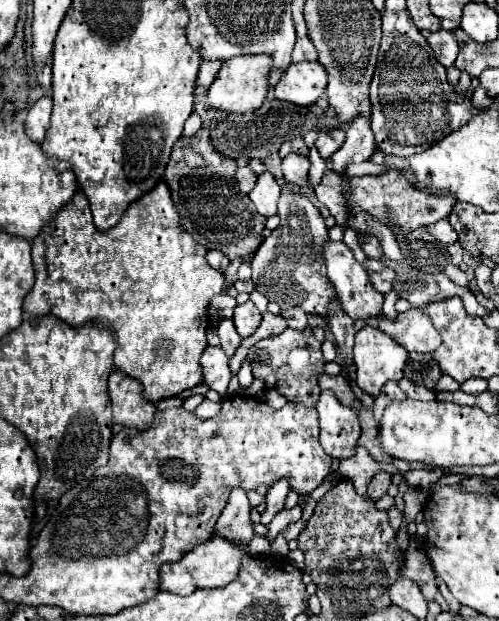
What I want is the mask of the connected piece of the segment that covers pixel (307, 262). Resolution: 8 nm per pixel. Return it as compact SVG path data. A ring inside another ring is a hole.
M289 189L281 191L279 217L279 227L263 241L251 261L253 285L281 309L301 307L305 313L319 313L325 317L329 301L337 297L333 285L329 283L321 251L321 243L327 239L325 219L307 197L291 193Z

